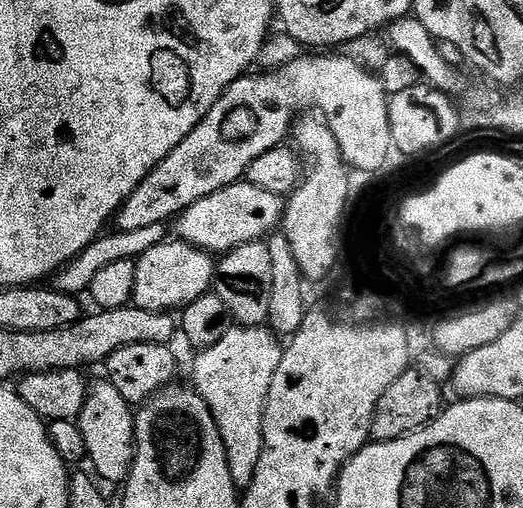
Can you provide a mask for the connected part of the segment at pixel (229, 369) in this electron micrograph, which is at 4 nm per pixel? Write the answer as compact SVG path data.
M239 323L225 328L224 334L213 345L203 346L192 365L191 384L206 399L218 423L222 443L226 447L226 459L230 463L230 475L237 490L248 488L258 467L258 459L264 446L264 408L270 395L270 383L274 383L274 371L282 363L285 346L271 328Z

